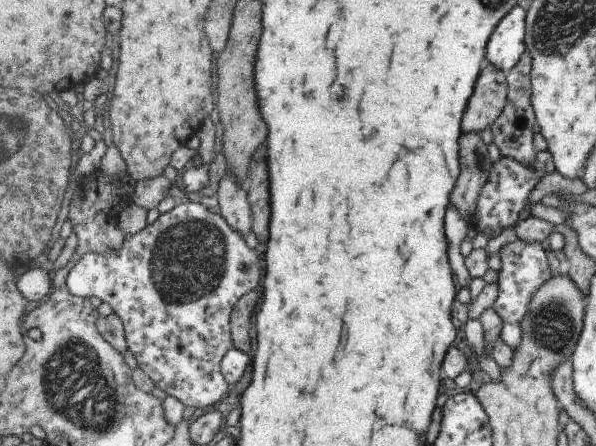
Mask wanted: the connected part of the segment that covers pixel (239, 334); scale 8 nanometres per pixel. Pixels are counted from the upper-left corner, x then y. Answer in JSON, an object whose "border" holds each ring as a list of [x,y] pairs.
{"border":[[[250,291],[250,295],[245,294],[233,311],[233,342],[235,347],[242,351],[252,351],[252,347],[254,347],[250,329],[252,329],[252,317],[256,315],[260,301],[262,301],[262,293]]]}

